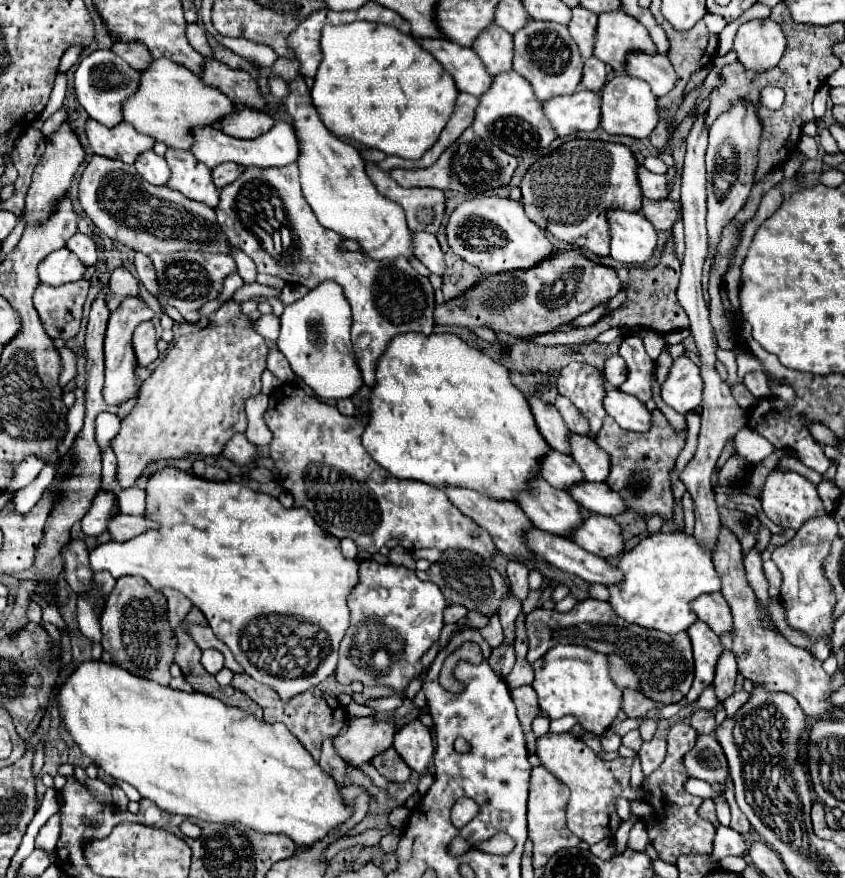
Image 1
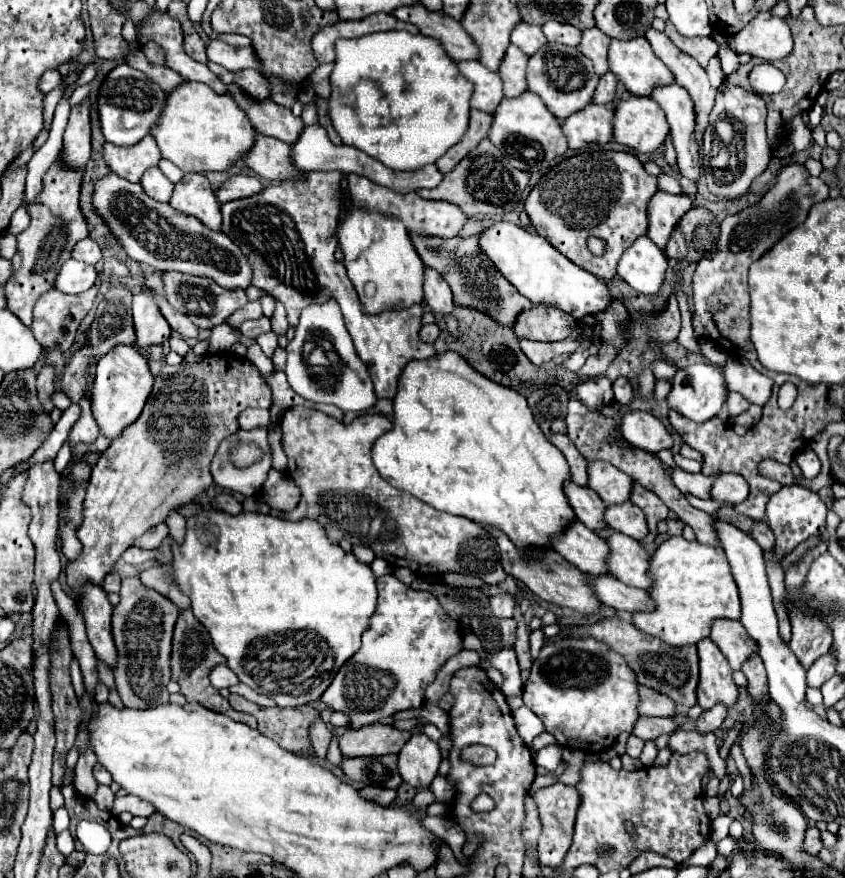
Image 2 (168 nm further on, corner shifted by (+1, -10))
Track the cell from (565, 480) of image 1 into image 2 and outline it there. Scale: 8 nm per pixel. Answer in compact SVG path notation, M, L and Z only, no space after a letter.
M567 480L563 484L563 492L565 492L575 516L587 528L591 528L595 532L605 528L605 522L603 522L605 502L589 486L577 486L573 480Z

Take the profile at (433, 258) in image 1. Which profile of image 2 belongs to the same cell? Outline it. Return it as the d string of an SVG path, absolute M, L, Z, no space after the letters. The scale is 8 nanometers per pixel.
M429 266L425 268L425 302L431 306L433 312L437 314L447 314L453 308L453 294L449 290L449 284L441 278L441 274L437 274L437 270L429 270Z

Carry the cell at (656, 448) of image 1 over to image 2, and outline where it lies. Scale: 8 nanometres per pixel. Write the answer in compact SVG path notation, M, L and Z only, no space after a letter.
M633 482L631 498L629 500L645 512L649 531L652 534L657 534L657 522L659 520L665 520L667 518L667 512L669 512L669 508L665 506L665 502L661 502L661 498L657 498L657 494L645 490L637 482Z

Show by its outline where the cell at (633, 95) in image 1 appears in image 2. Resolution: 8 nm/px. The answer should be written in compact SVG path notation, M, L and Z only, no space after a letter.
M647 96L619 98L615 102L613 116L613 140L629 146L637 152L653 152L657 150L669 132L669 124L665 120L659 104Z

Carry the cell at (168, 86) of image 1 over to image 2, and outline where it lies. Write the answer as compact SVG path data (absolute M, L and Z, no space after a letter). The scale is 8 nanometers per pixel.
M183 82L165 96L165 106L151 126L161 156L183 172L227 170L255 140L255 128L229 94L215 94L201 82Z

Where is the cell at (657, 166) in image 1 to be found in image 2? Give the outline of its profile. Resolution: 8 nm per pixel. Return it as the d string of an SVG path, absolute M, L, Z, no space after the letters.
M659 174L659 176L657 176L657 182L659 182L659 190L663 190L663 192L683 194L679 182L677 182L673 176L669 176L669 174Z

